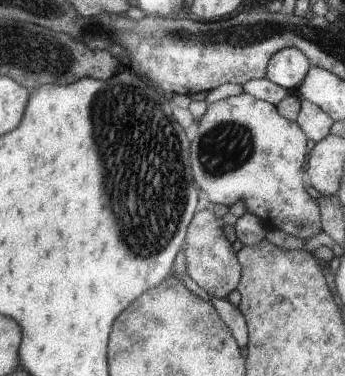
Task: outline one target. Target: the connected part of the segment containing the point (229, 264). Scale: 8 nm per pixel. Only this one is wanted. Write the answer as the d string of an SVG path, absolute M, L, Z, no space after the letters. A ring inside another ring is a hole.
M202 211L197 213L188 229L188 236L184 241L186 256L186 274L208 292L211 297L227 298L228 294L238 288L242 281L241 262L237 262L235 252L231 250L231 242L223 234L223 220L219 222L214 212Z

